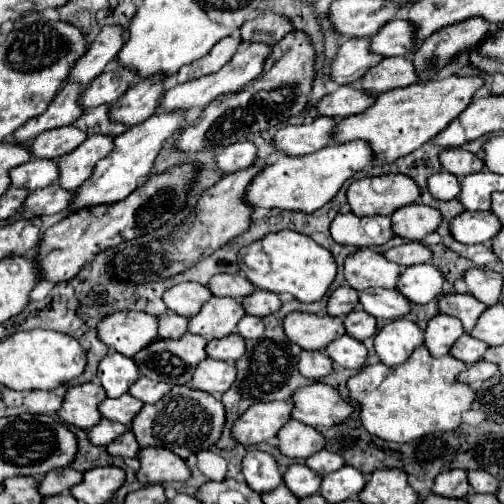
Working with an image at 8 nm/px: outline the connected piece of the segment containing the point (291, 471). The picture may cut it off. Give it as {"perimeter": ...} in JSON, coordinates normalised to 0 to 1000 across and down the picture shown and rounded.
{"perimeter":[[[595,917],[571,925],[571,933],[563,940],[563,960],[589,988],[607,988],[607,984],[627,980],[635,972],[635,956],[639,956],[639,944]]]}

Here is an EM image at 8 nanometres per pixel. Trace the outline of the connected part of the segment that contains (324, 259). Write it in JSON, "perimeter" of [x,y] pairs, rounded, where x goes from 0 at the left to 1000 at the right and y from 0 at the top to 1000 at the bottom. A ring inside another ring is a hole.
{"perimeter":[[[556,456],[544,464],[524,468],[520,476],[480,492],[472,504],[476,540],[500,556],[504,567],[532,579],[575,579],[595,599],[631,599],[651,579],[655,563],[667,552],[667,516],[651,492],[627,484],[615,468],[583,460],[583,456]]]}

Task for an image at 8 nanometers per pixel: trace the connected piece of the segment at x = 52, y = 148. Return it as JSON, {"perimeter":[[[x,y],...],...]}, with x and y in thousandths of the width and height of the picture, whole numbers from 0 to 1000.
{"perimeter":[[[123,250],[111,258],[91,258],[79,270],[63,278],[56,290],[63,313],[91,313],[91,317],[111,317],[123,306],[143,302],[171,278],[171,266],[147,250]]]}

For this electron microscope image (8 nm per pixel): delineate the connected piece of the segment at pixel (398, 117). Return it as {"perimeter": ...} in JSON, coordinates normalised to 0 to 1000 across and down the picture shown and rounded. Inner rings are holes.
{"perimeter":[[[889,151],[877,159],[853,159],[845,167],[813,167],[806,175],[782,175],[774,183],[750,187],[742,206],[726,214],[718,226],[675,234],[671,246],[659,254],[663,282],[698,282],[722,278],[734,286],[742,306],[742,325],[770,325],[782,321],[849,278],[857,278],[901,230],[909,230],[929,206],[937,187],[956,171],[948,151]]]}

